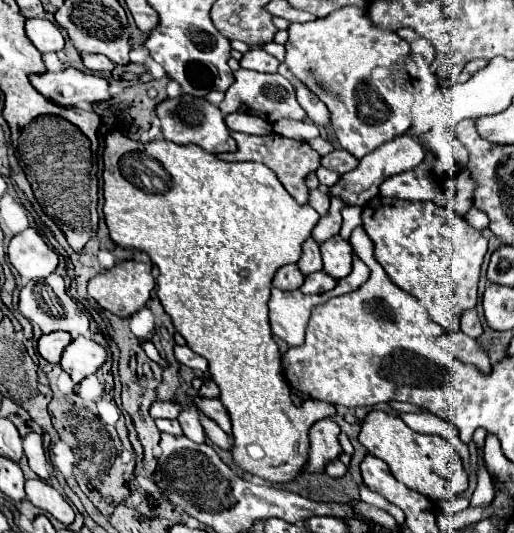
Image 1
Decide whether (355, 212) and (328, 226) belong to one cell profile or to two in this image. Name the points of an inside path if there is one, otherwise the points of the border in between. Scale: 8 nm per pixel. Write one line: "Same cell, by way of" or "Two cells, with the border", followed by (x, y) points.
Two cells, with the border (339, 236), (342, 227), (341, 209), (346, 206)

